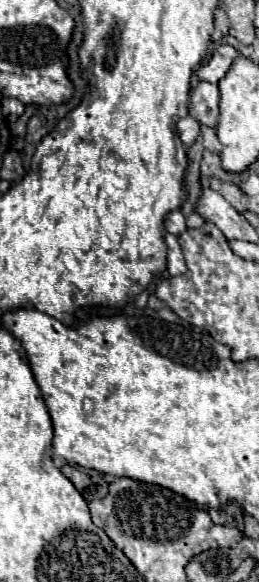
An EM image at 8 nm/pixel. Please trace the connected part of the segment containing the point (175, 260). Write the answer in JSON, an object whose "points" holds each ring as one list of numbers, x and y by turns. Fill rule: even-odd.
{"points":[[166,235,166,245,168,245,168,273,170,275,182,275,186,273,186,263,184,263,184,255,178,243,176,235]]}

